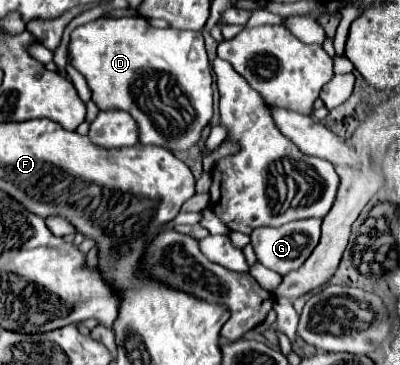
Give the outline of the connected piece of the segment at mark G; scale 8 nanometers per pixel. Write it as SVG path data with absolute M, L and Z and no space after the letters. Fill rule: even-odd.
M295 220L279 228L255 228L255 232L251 232L251 244L261 264L285 276L287 272L299 268L307 260L307 256L311 256L311 252L319 244L319 234L321 234L321 220L299 220L299 222Z

